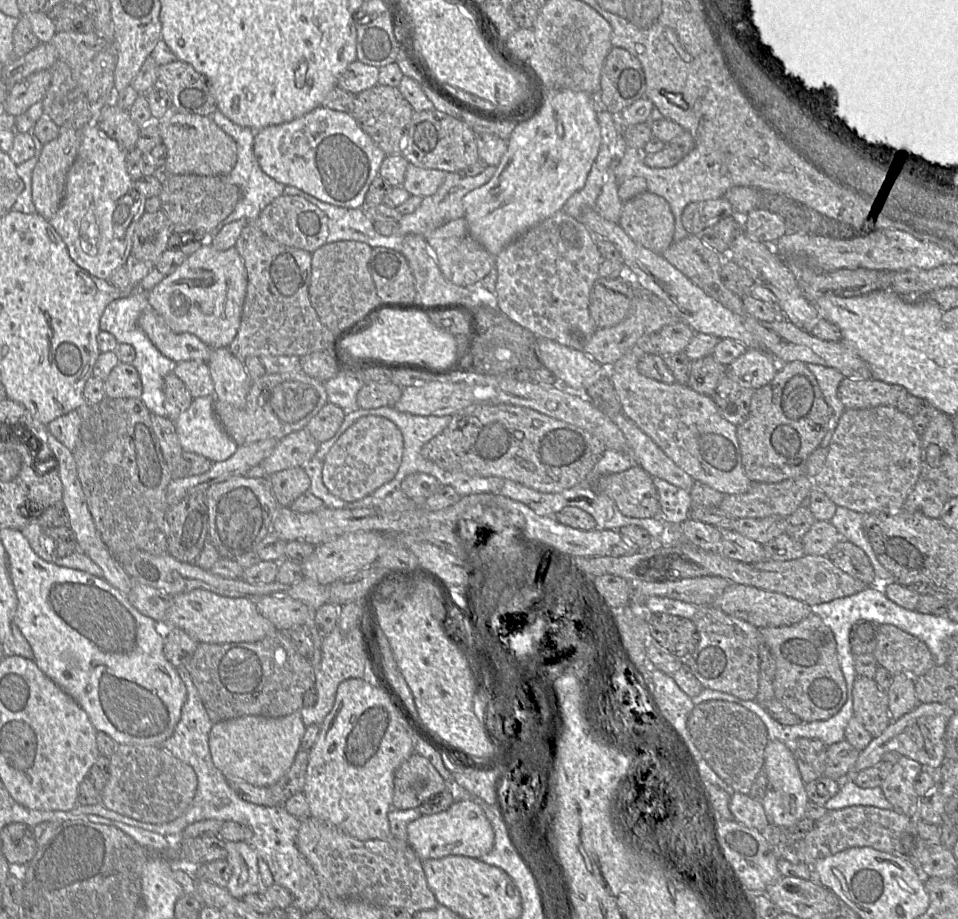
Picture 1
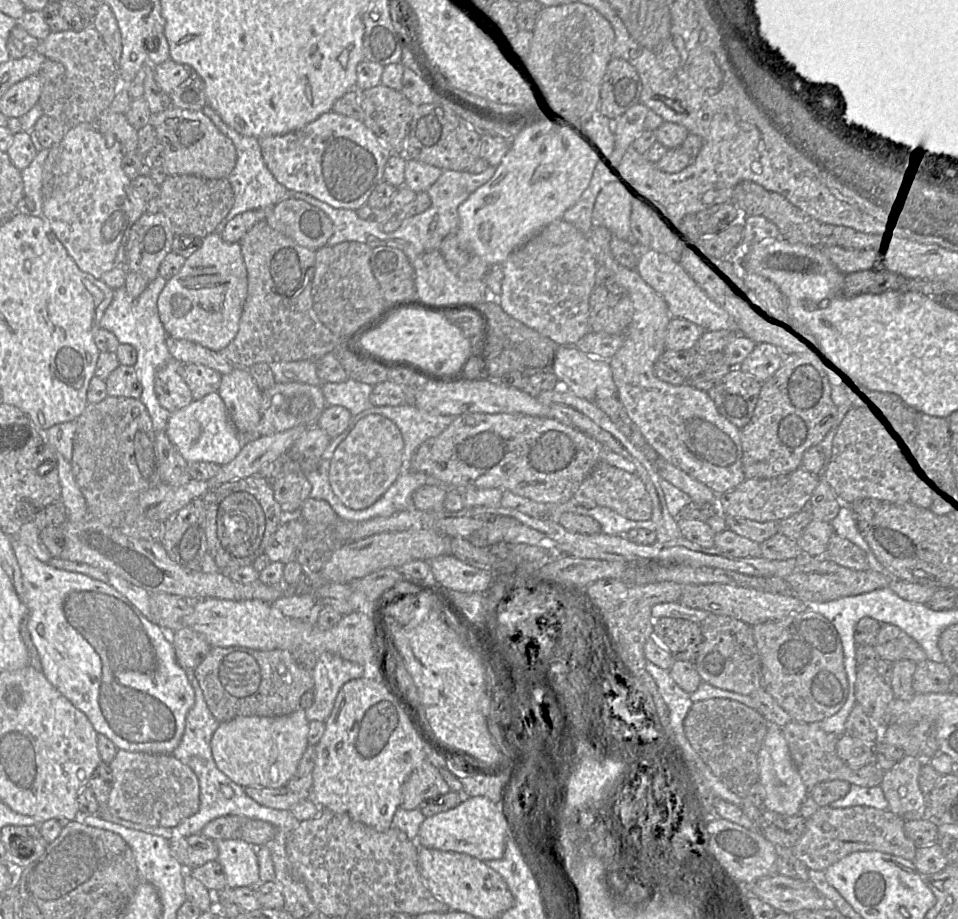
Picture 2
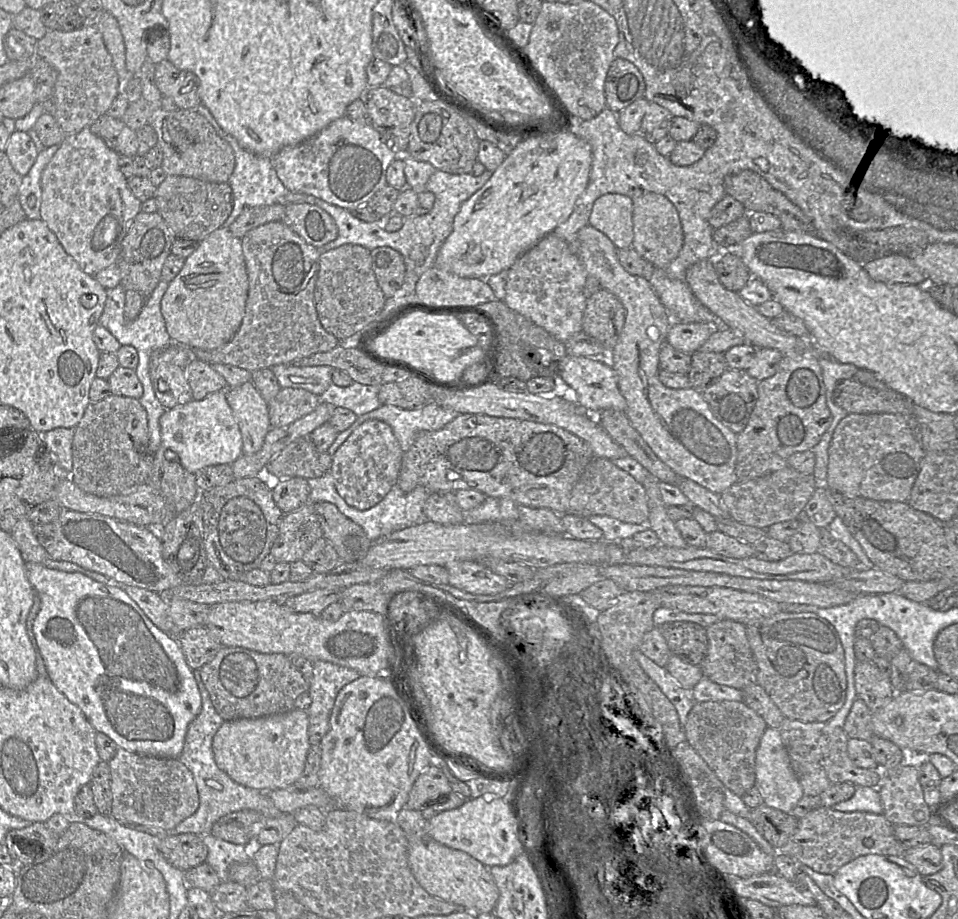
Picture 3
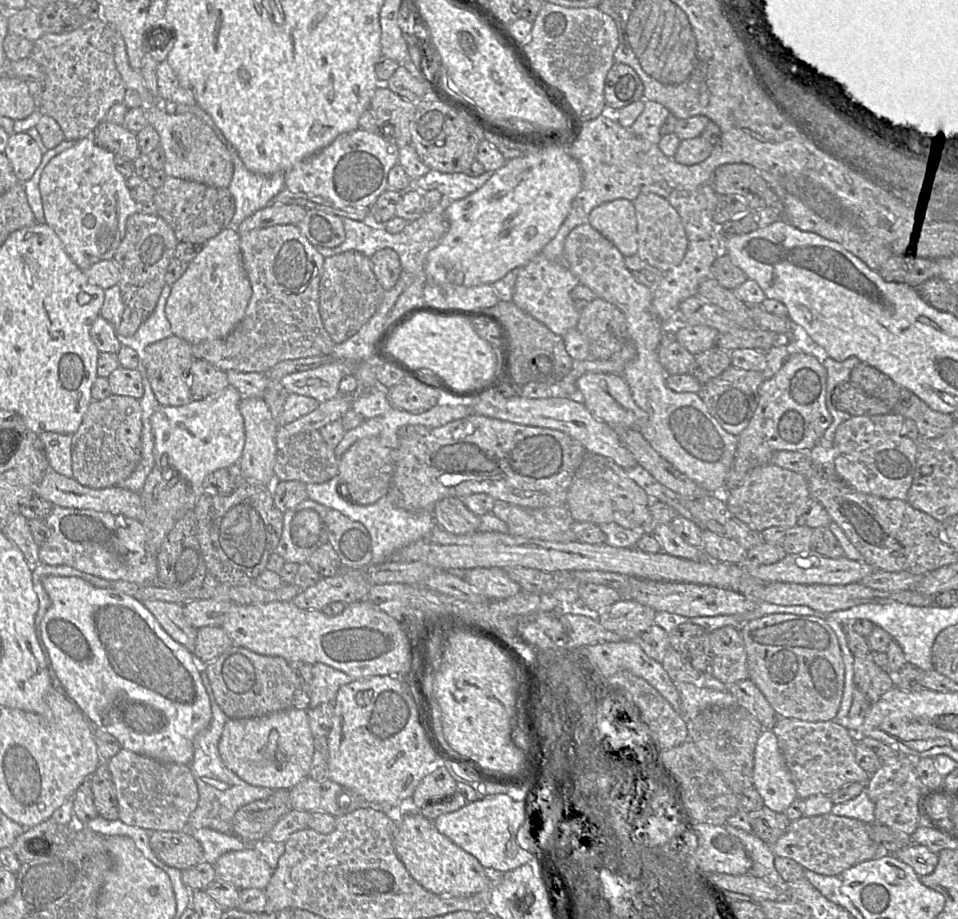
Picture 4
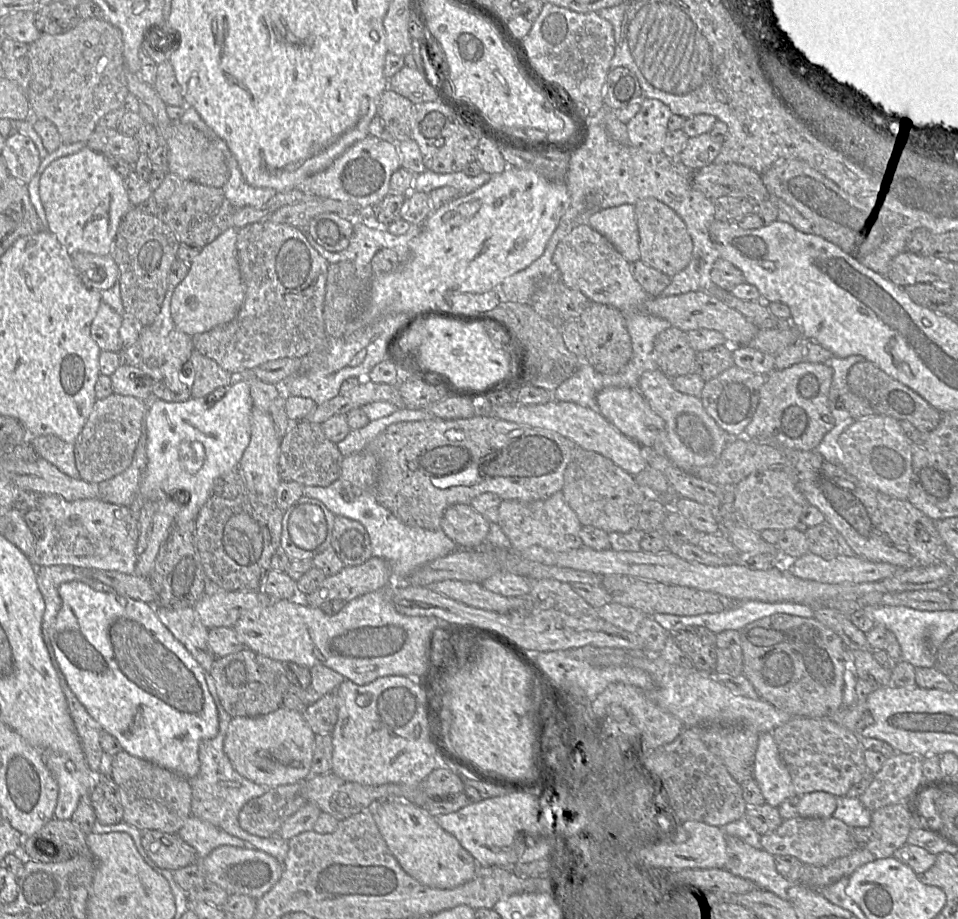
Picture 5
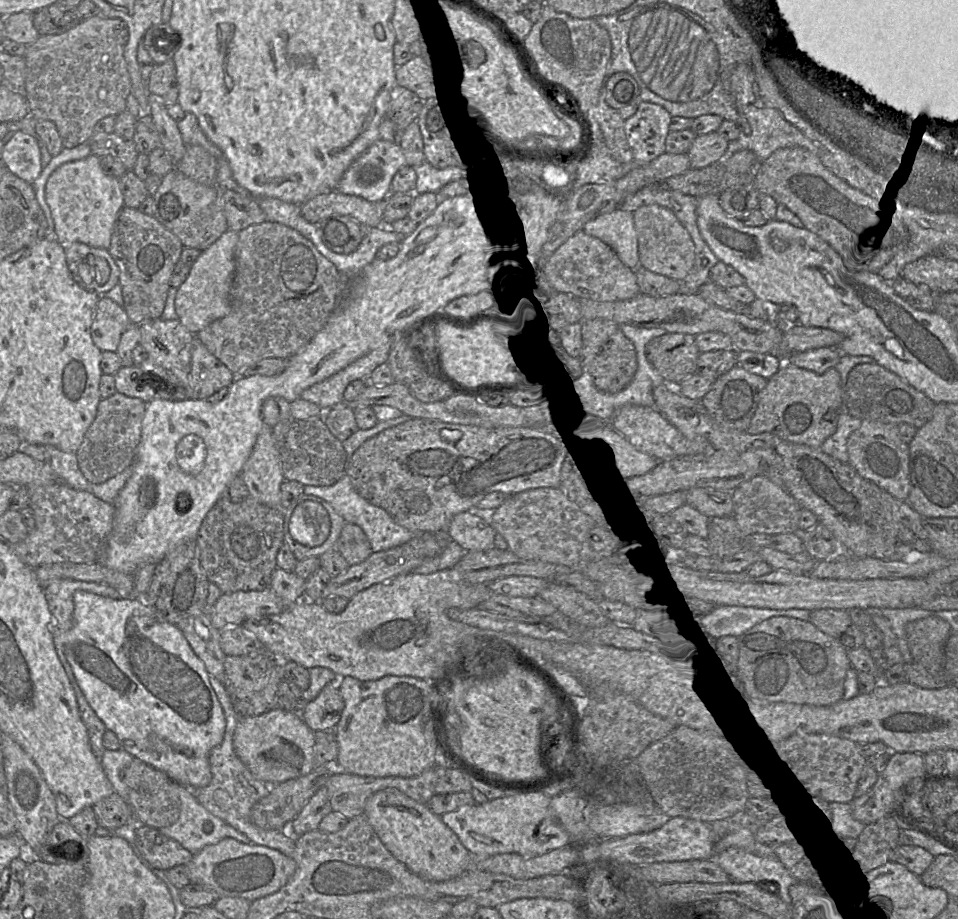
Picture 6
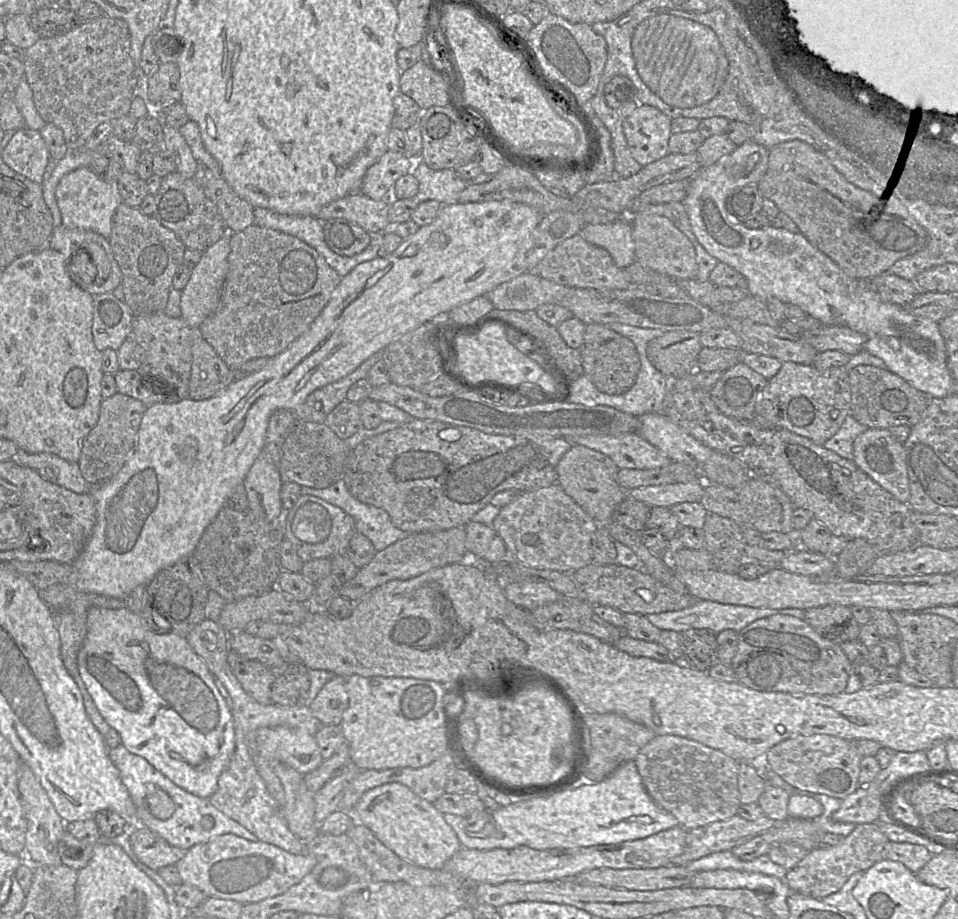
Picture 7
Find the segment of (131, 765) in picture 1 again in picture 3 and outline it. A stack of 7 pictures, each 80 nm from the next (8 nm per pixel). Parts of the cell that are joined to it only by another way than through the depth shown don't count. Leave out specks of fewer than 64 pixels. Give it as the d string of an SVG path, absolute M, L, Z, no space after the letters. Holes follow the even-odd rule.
M118 747L108 764L111 772L111 816L125 826L139 824L171 830L198 809L199 794L193 774L179 759L140 755Z

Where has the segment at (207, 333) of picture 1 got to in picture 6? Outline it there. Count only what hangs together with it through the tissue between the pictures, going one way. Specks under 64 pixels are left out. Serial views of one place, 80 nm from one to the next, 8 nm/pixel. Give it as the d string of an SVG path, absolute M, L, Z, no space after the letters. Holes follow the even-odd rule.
M227 230L212 245L203 250L191 266L189 275L177 289L175 310L178 320L196 336L213 321L228 314L230 290L235 275L235 248L238 233Z

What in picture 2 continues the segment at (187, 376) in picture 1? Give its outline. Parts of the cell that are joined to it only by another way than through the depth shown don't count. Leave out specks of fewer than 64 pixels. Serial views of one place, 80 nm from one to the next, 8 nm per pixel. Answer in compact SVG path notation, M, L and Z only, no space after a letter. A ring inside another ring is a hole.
M188 363L182 366L182 377L192 393L193 400L199 400L218 391L222 374L201 364Z

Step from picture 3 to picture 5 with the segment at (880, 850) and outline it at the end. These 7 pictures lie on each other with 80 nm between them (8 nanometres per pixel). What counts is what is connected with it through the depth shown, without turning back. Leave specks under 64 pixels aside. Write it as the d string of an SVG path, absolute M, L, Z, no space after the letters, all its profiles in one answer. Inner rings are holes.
M801 816L783 820L773 832L761 836L762 848L773 856L790 855L803 864L823 866L849 855L857 848L852 837L852 828L842 820L829 818L803 818Z

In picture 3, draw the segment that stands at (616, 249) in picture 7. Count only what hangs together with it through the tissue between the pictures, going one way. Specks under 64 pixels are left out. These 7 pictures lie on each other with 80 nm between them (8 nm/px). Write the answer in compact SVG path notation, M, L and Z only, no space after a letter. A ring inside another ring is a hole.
M609 193L595 200L588 225L602 232L617 249L631 248L633 242L632 199Z

